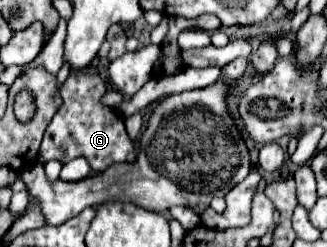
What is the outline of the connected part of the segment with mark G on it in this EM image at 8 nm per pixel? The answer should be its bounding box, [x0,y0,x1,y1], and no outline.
[37,74,137,174]

